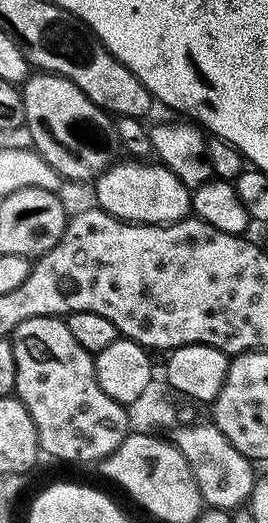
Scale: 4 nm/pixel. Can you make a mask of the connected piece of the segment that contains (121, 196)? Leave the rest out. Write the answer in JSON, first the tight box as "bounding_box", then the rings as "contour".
{"bounding_box":[96,158,192,224],"contour":[[[124,158],[113,162],[101,176],[96,177],[97,202],[103,212],[132,224],[173,224],[185,219],[192,211],[192,193],[171,170],[160,162]]]}

